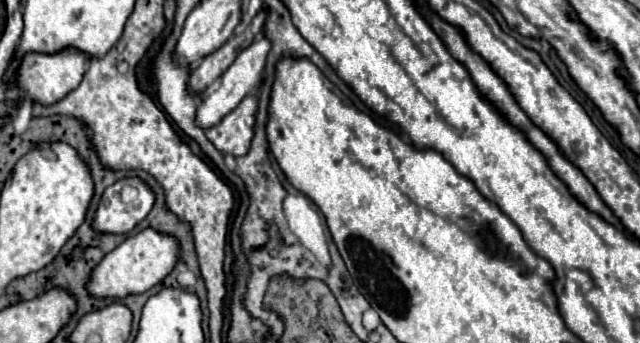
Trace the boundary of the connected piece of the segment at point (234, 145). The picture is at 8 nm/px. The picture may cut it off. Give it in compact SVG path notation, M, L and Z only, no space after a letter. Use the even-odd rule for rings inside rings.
M246 96L220 124L206 130L208 140L222 152L242 156L248 152L254 138L254 124L258 114L258 96Z

